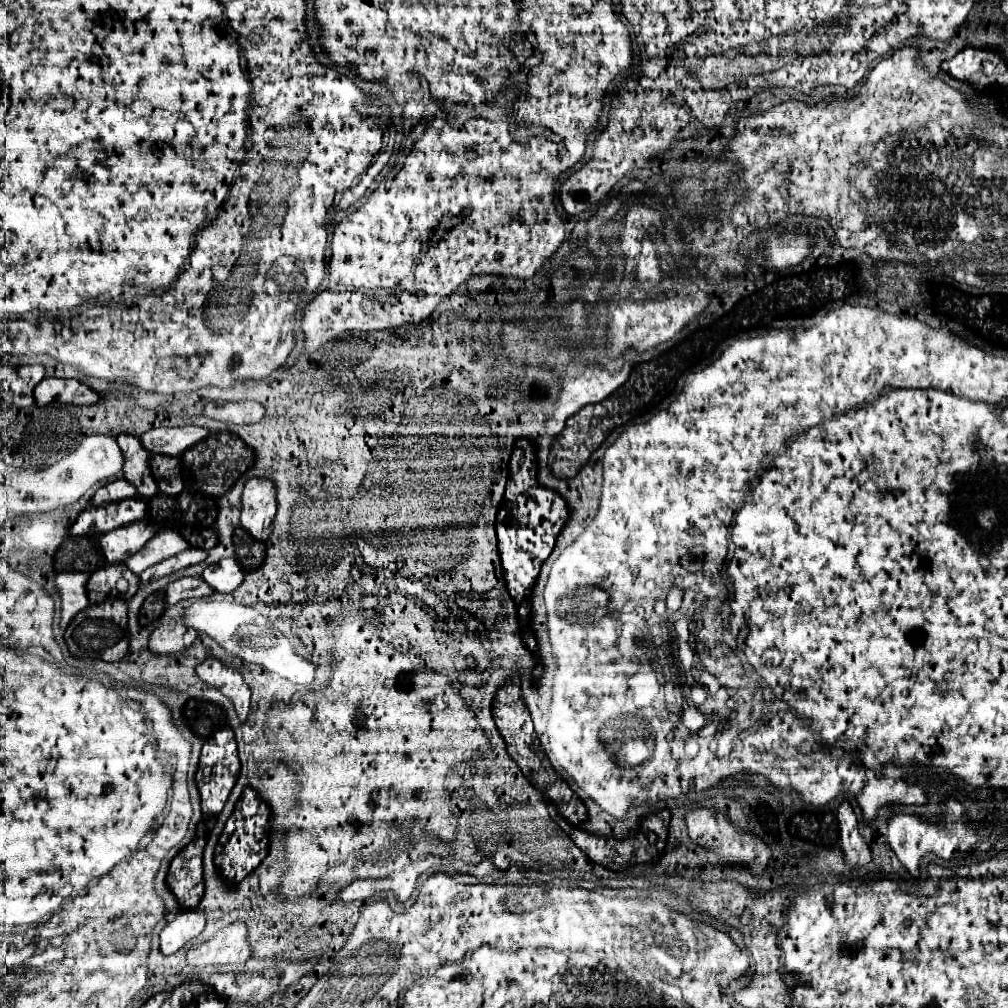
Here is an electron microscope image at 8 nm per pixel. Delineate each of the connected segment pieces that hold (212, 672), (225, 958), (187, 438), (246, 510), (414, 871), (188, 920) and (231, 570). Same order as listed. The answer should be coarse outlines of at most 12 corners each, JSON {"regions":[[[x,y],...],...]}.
{"regions":[[[207,659],[195,673],[235,705],[245,723],[249,713],[247,683],[217,659]],[[235,921],[187,951],[191,967],[239,969],[251,957],[247,925]],[[159,427],[139,441],[151,453],[177,457],[209,429]],[[249,479],[241,525],[267,541],[277,511],[273,481]],[[435,857],[411,863],[391,879],[399,903],[411,897],[417,879],[437,863]],[[181,911],[159,935],[163,955],[177,953],[205,927],[205,915]],[[221,559],[203,571],[219,593],[235,591],[243,571],[235,559]]]}

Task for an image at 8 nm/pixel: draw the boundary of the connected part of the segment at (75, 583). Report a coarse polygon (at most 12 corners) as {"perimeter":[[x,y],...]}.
{"perimeter":[[59,573],[61,629],[87,609],[85,573]]}

